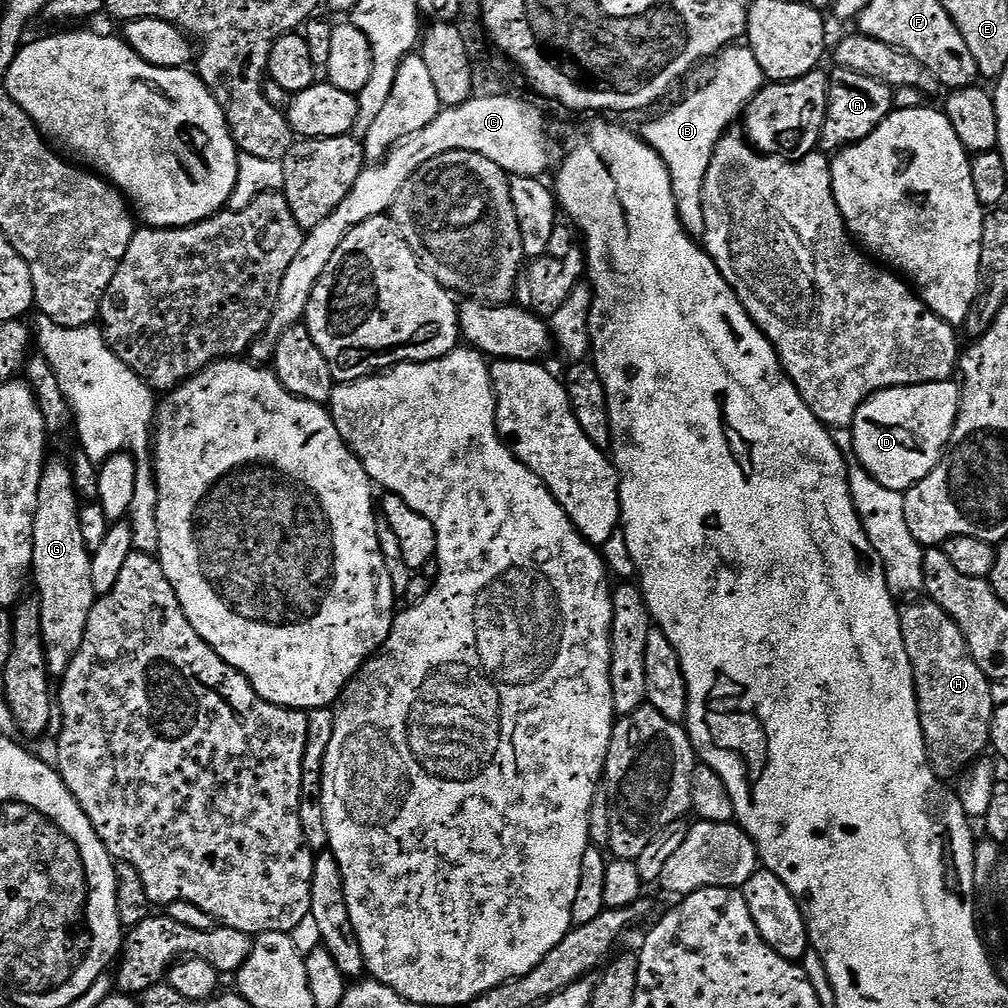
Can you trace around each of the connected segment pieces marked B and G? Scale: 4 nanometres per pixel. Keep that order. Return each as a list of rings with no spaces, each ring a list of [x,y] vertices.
[[[729,46],[715,57],[716,69],[712,77],[701,88],[696,88],[681,104],[673,106],[669,112],[656,116],[644,124],[644,129],[639,129],[638,135],[645,140],[651,148],[662,158],[662,162],[668,167],[668,173],[672,179],[672,194],[676,199],[676,213],[680,216],[680,222],[685,231],[692,238],[703,237],[704,211],[702,210],[702,186],[706,178],[706,170],[710,166],[710,158],[716,150],[716,144],[720,137],[729,131],[732,119],[739,117],[747,107],[749,101],[760,92],[766,83],[764,71],[758,66],[758,60],[754,58],[751,48],[747,46]]]
[[[49,459],[43,465],[38,486],[38,498],[32,513],[32,566],[31,575],[36,576],[36,588],[40,591],[38,601],[41,610],[41,634],[47,651],[48,671],[53,677],[64,675],[74,654],[79,650],[86,630],[86,622],[98,593],[92,588],[92,558],[84,546],[80,529],[80,510],[76,488],[72,484],[72,470],[67,463]]]

